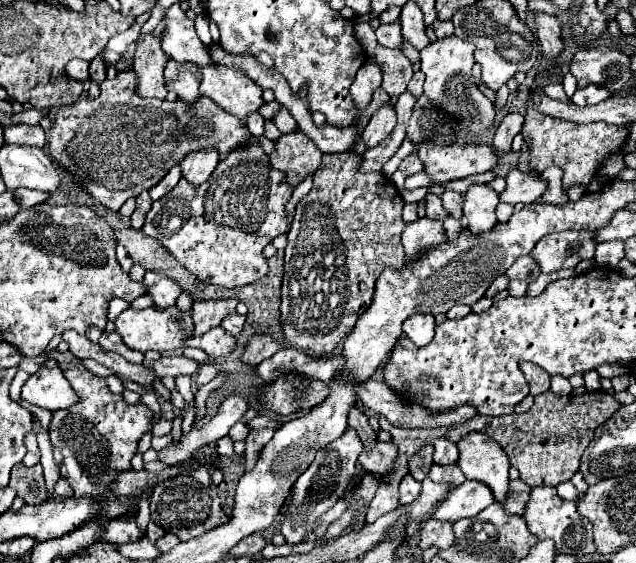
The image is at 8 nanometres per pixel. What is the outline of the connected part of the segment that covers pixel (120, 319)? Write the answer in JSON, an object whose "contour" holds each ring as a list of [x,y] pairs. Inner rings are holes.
{"contour":[[[129,307],[121,315],[117,315],[115,327],[117,327],[117,333],[123,337],[123,343],[129,349],[135,349],[135,351],[141,351],[141,353],[145,353],[149,349],[167,353],[167,351],[181,347],[181,341],[185,337],[191,337],[193,321],[191,321],[191,311],[183,313],[177,307],[169,307],[165,311],[157,311],[155,307],[147,307],[147,309]],[[175,327],[177,327],[177,331],[175,331]]]}

